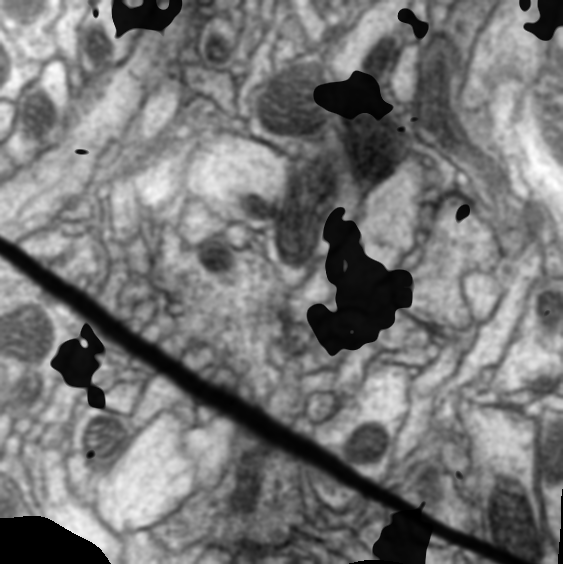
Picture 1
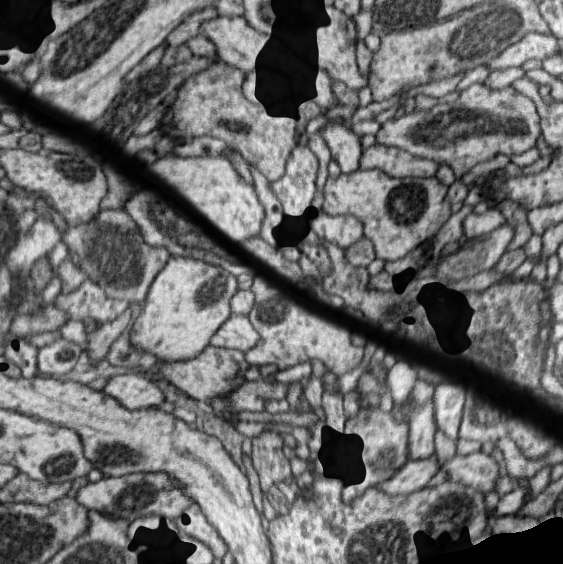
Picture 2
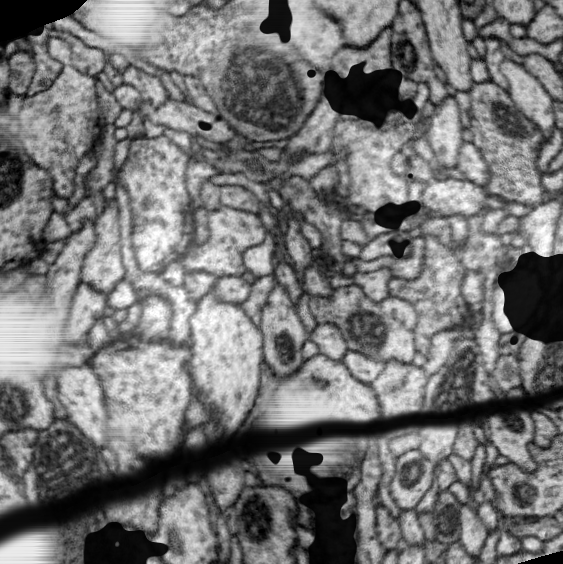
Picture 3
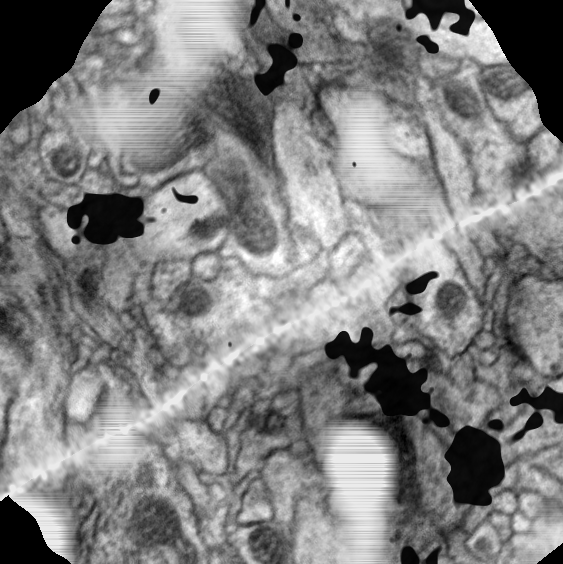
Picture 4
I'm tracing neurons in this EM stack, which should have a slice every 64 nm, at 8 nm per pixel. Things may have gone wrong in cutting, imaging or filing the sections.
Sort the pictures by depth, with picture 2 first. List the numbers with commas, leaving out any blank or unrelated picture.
2, 1, 4, 3

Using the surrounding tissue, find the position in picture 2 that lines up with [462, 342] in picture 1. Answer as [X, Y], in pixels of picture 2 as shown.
[309, 111]

